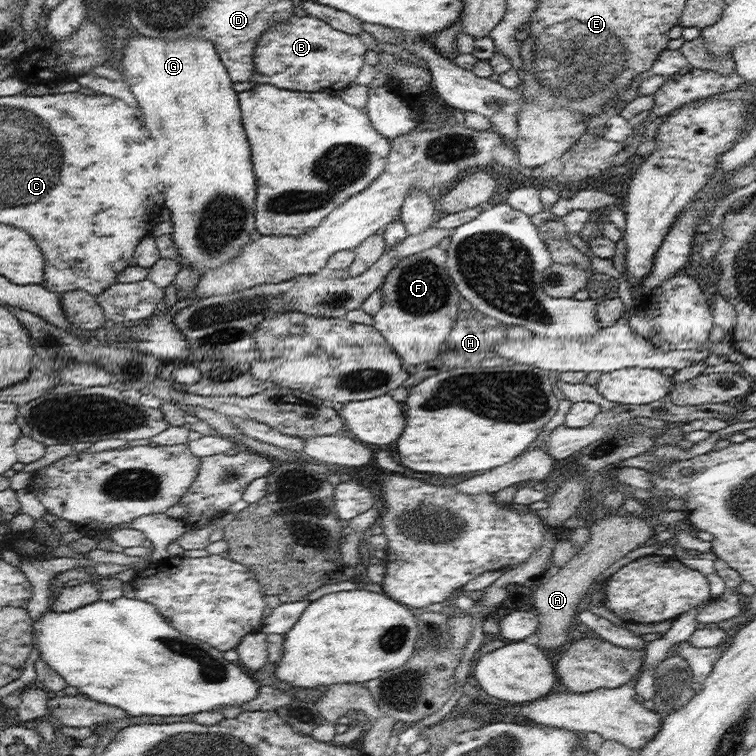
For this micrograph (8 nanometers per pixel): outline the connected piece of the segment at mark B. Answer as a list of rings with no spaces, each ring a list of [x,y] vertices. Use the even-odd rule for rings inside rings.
[[[292,15],[290,19],[268,27],[258,40],[253,58],[255,71],[250,81],[298,92],[334,94],[356,83],[366,50],[365,42],[358,35],[340,32],[310,15]]]

